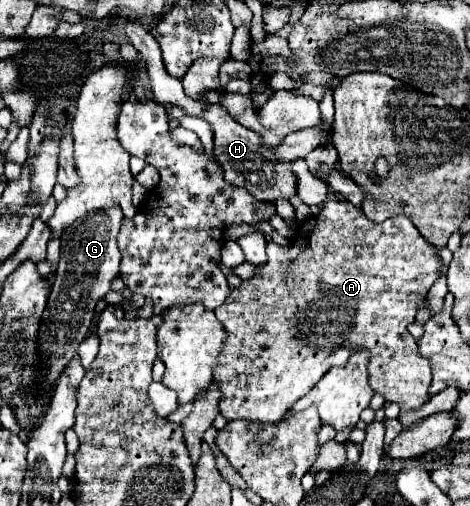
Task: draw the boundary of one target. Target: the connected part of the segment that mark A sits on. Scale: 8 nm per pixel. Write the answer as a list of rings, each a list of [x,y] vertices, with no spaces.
[[[327,201],[325,207],[321,209],[319,215],[309,217],[305,223],[299,225],[295,235],[303,235],[303,239],[295,239],[293,245],[289,247],[279,247],[275,243],[267,245],[269,251],[269,261],[267,265],[259,267],[257,277],[247,279],[241,283],[239,289],[233,289],[229,293],[229,297],[225,299],[225,303],[221,307],[215,309],[217,319],[223,323],[227,339],[223,345],[223,351],[217,359],[217,367],[213,369],[213,379],[219,383],[219,389],[225,393],[225,399],[221,401],[221,415],[225,419],[249,419],[249,421],[261,421],[265,423],[273,423],[273,421],[281,421],[283,415],[287,413],[287,409],[291,409],[291,405],[301,399],[305,393],[309,393],[309,389],[313,389],[313,385],[331,369],[331,367],[345,367],[347,359],[353,351],[357,349],[369,349],[371,351],[371,363],[369,363],[369,383],[373,385],[375,393],[383,395],[385,401],[393,401],[399,405],[401,411],[409,411],[409,409],[417,409],[423,403],[429,401],[429,385],[431,385],[431,365],[429,359],[421,357],[417,353],[417,341],[413,339],[413,335],[407,331],[407,327],[415,321],[415,313],[419,311],[419,307],[423,305],[427,291],[431,289],[431,285],[439,279],[439,275],[447,273],[447,265],[441,261],[441,257],[437,255],[437,249],[425,241],[425,237],[417,231],[417,227],[405,217],[405,215],[397,215],[391,217],[383,223],[373,223],[369,221],[361,209],[357,209],[353,203],[349,201]]]

